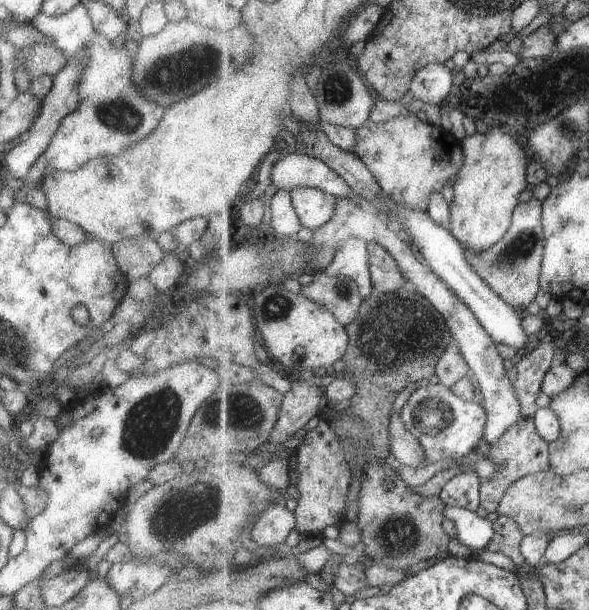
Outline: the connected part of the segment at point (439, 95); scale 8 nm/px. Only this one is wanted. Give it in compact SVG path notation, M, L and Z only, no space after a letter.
M432 63L417 72L411 87L412 99L440 104L454 90L453 73L442 63Z

